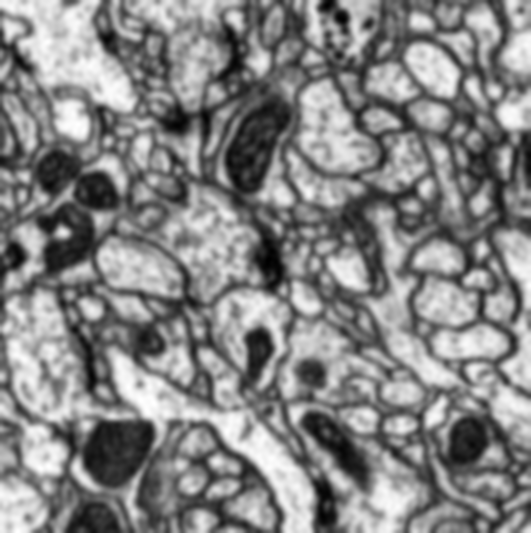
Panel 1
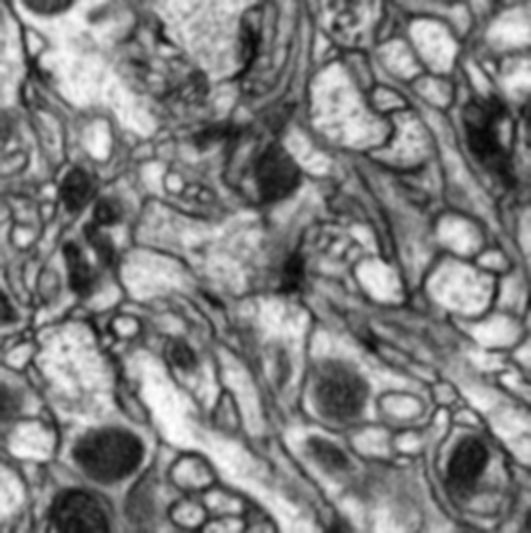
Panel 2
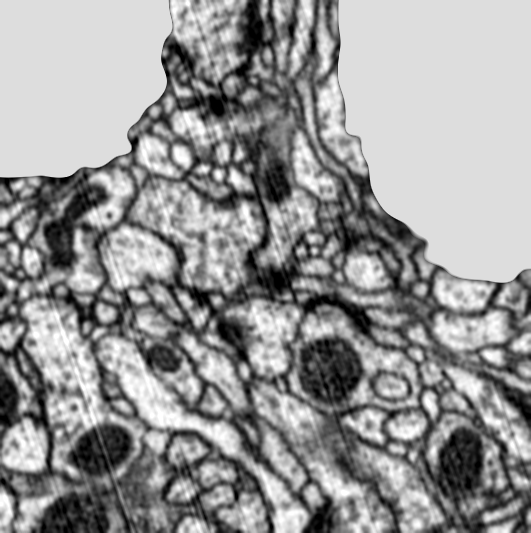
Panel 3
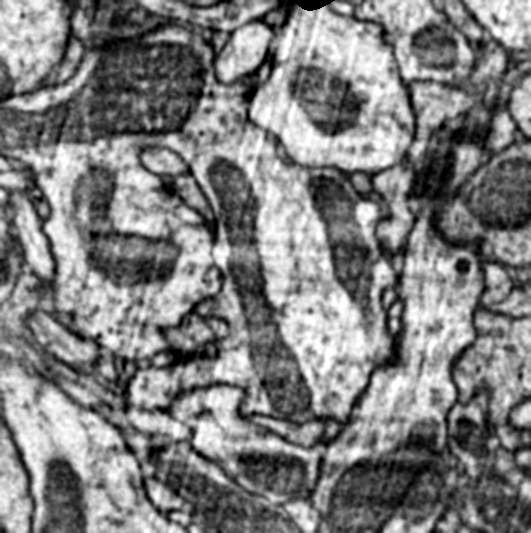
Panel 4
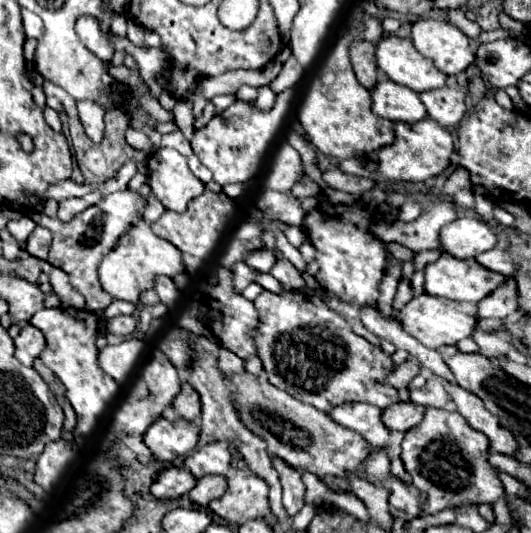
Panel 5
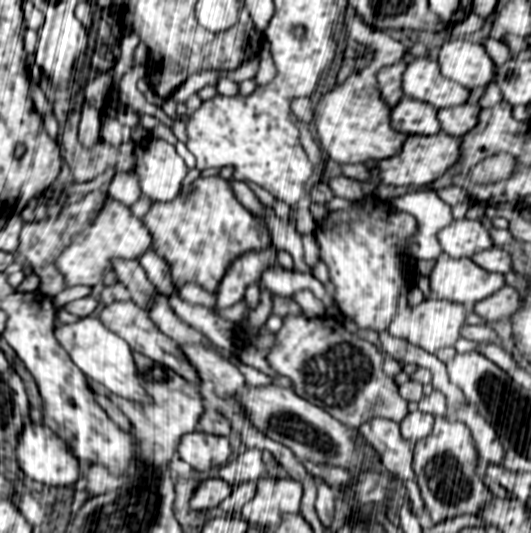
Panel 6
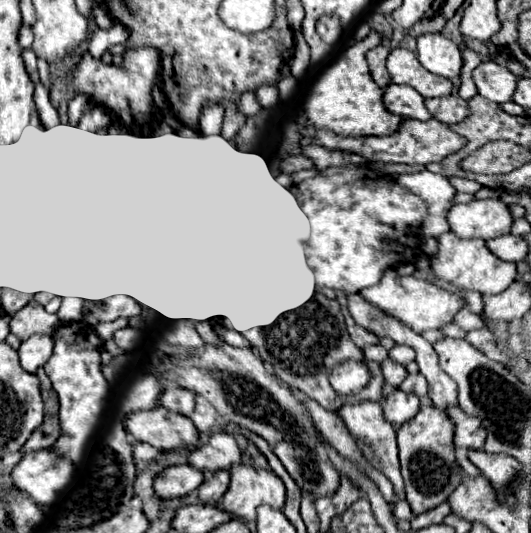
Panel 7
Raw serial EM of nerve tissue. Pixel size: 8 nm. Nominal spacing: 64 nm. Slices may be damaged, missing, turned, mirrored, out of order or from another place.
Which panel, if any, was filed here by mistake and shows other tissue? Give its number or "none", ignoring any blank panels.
4

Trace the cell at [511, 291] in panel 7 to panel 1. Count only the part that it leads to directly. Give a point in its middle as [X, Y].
[502, 305]

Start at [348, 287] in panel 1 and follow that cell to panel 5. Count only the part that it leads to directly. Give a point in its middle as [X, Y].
[353, 260]

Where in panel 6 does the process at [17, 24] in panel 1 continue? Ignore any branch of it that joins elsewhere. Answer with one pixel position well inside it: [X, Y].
[35, 19]

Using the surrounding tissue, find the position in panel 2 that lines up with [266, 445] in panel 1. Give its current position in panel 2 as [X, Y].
[266, 482]

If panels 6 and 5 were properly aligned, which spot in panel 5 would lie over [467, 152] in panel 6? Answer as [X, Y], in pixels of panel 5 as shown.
[465, 143]

